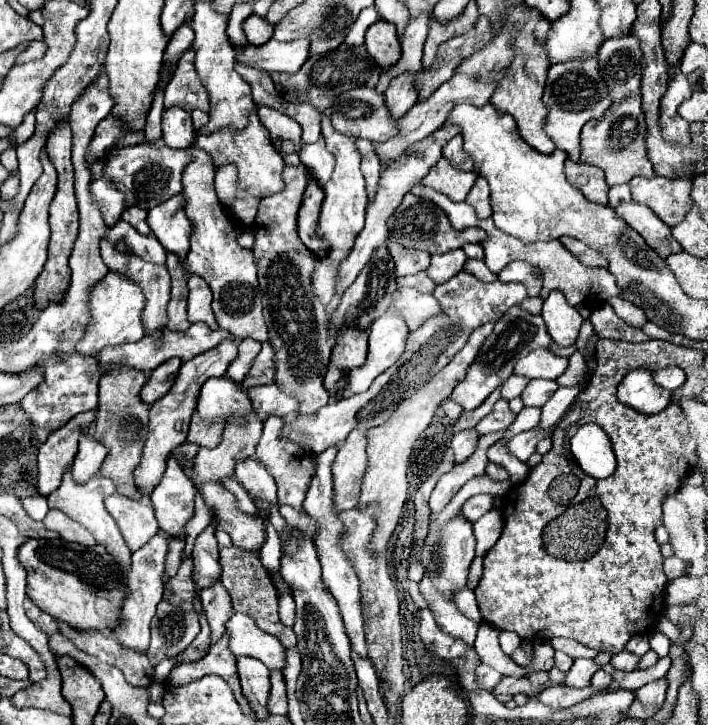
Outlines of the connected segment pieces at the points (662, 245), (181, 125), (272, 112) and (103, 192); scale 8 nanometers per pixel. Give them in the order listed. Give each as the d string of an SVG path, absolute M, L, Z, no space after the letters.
M622 203L616 207L618 217L622 217L624 221L630 223L632 229L636 229L646 243L662 257L666 259L672 253L680 253L682 247L680 243L672 237L670 227L666 223L662 223L652 209L648 209L646 205L638 205L638 203Z
M170 107L162 111L162 137L174 149L186 149L194 143L194 127L188 111Z
M258 107L258 117L260 123L268 129L270 139L276 151L286 161L286 165L300 165L300 157L298 157L298 149L302 149L300 125L288 115L270 107Z
M100 177L98 181L94 181L90 185L90 193L92 193L92 199L98 201L98 207L102 211L104 223L108 227L114 227L116 221L120 219L122 211L126 209L126 205L124 205L124 193L114 189L114 185L106 177Z

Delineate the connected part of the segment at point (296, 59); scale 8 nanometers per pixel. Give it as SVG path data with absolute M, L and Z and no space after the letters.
M270 39L268 43L254 47L244 45L244 65L250 65L254 69L266 71L266 73L296 73L306 57L308 57L310 41L292 41L292 43L280 43Z

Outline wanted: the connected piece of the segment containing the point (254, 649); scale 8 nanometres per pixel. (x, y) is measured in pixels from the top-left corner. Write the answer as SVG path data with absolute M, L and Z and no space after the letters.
M234 613L226 623L226 631L230 631L230 649L234 655L260 659L272 671L286 667L286 647L278 637L262 631L248 615Z

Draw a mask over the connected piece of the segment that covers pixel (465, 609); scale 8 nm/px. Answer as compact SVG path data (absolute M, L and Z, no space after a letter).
M462 589L456 597L454 597L460 613L464 613L466 617L470 617L471 620L481 622L482 616L478 605L476 605L476 597L474 597L474 591L470 589Z

